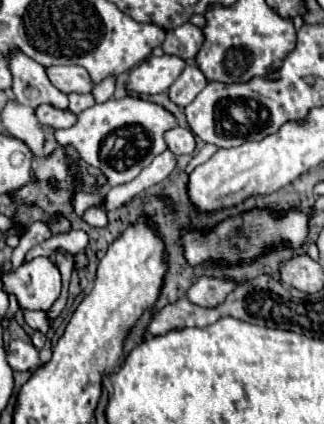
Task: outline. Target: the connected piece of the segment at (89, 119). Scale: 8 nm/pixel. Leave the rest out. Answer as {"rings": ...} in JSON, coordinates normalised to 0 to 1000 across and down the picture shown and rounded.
{"rings":[[[386,224],[380,233],[336,233],[318,248],[287,248],[238,271],[238,290],[213,304],[179,304],[167,323],[182,342],[219,342],[244,356],[244,370],[312,399],[336,422],[336,436],[380,436],[410,427],[472,370],[515,351],[509,309],[546,295],[534,267],[509,252],[448,238],[435,229]]]}

